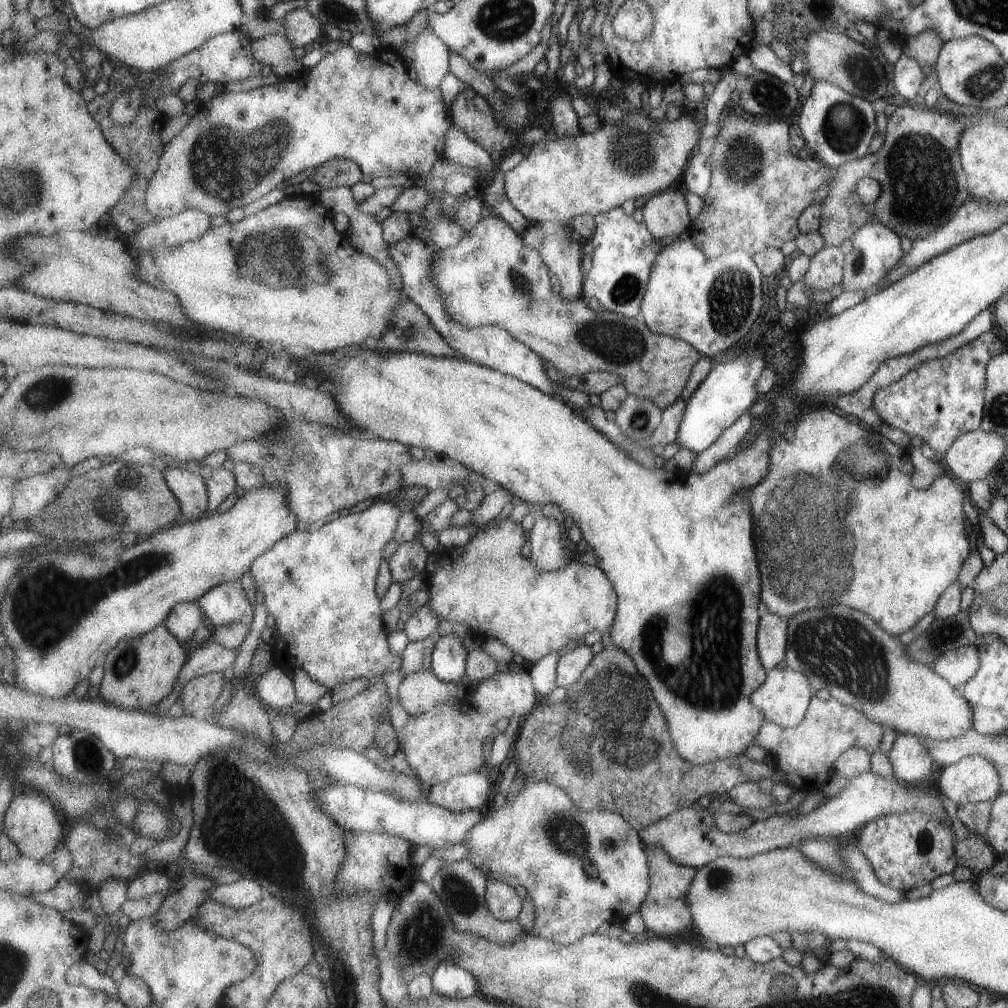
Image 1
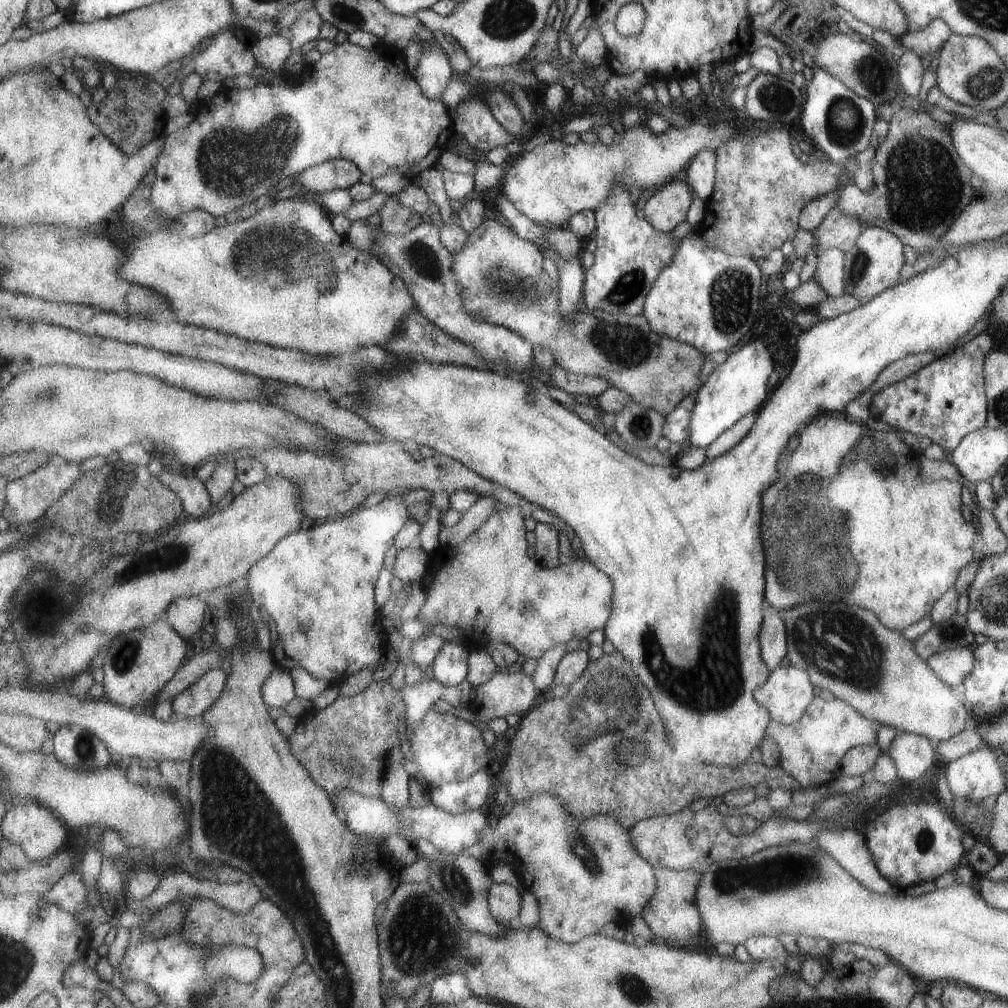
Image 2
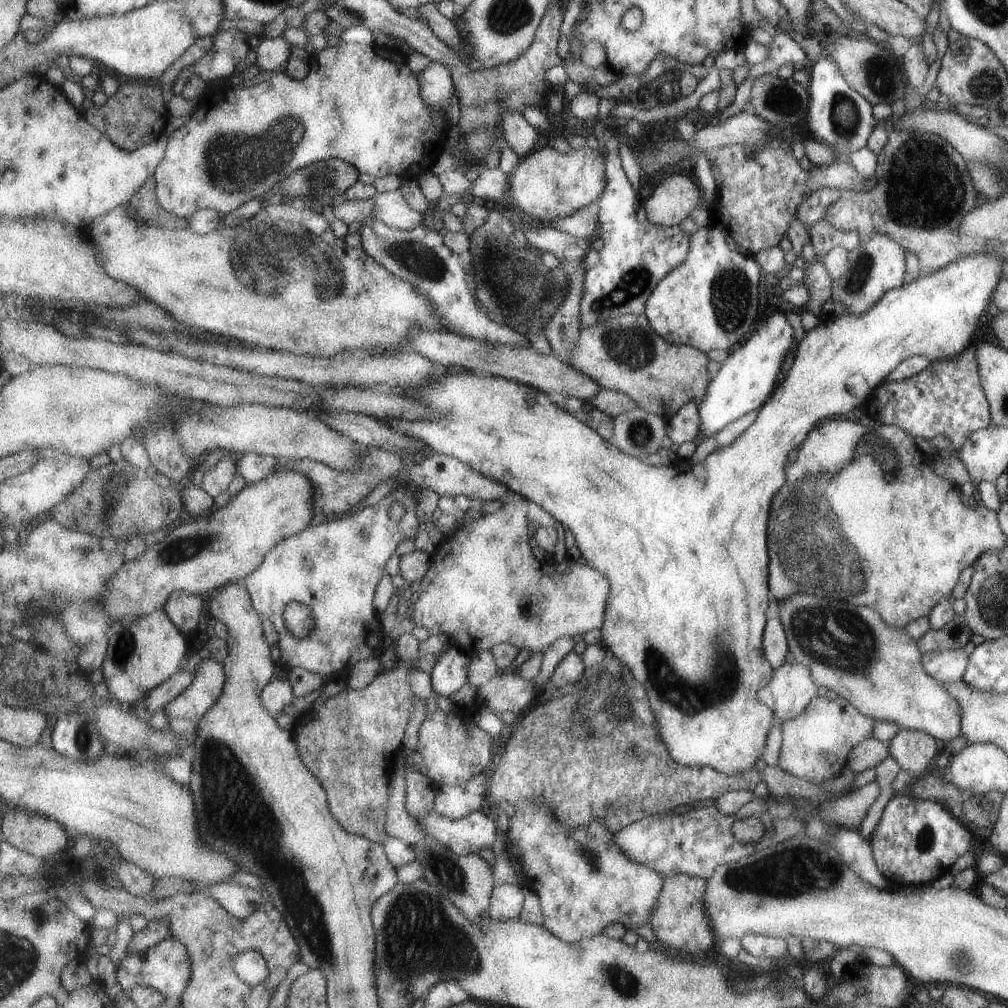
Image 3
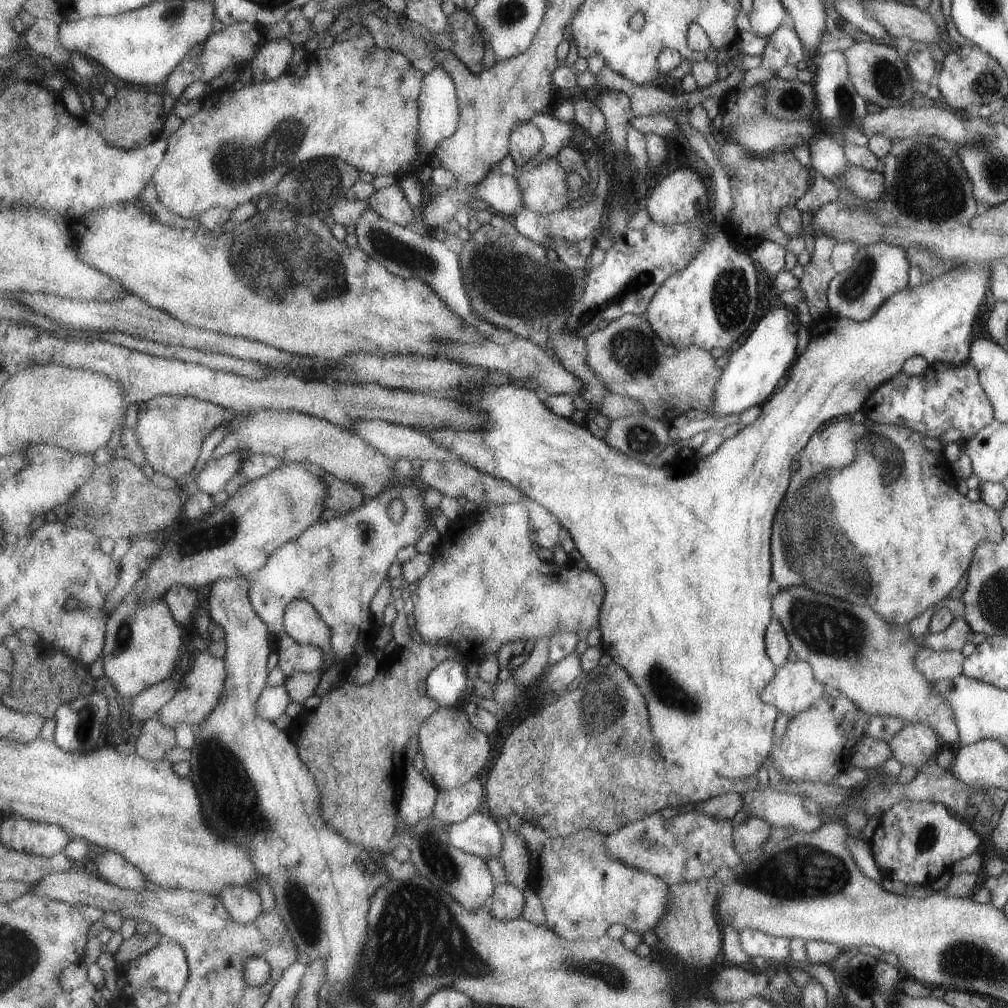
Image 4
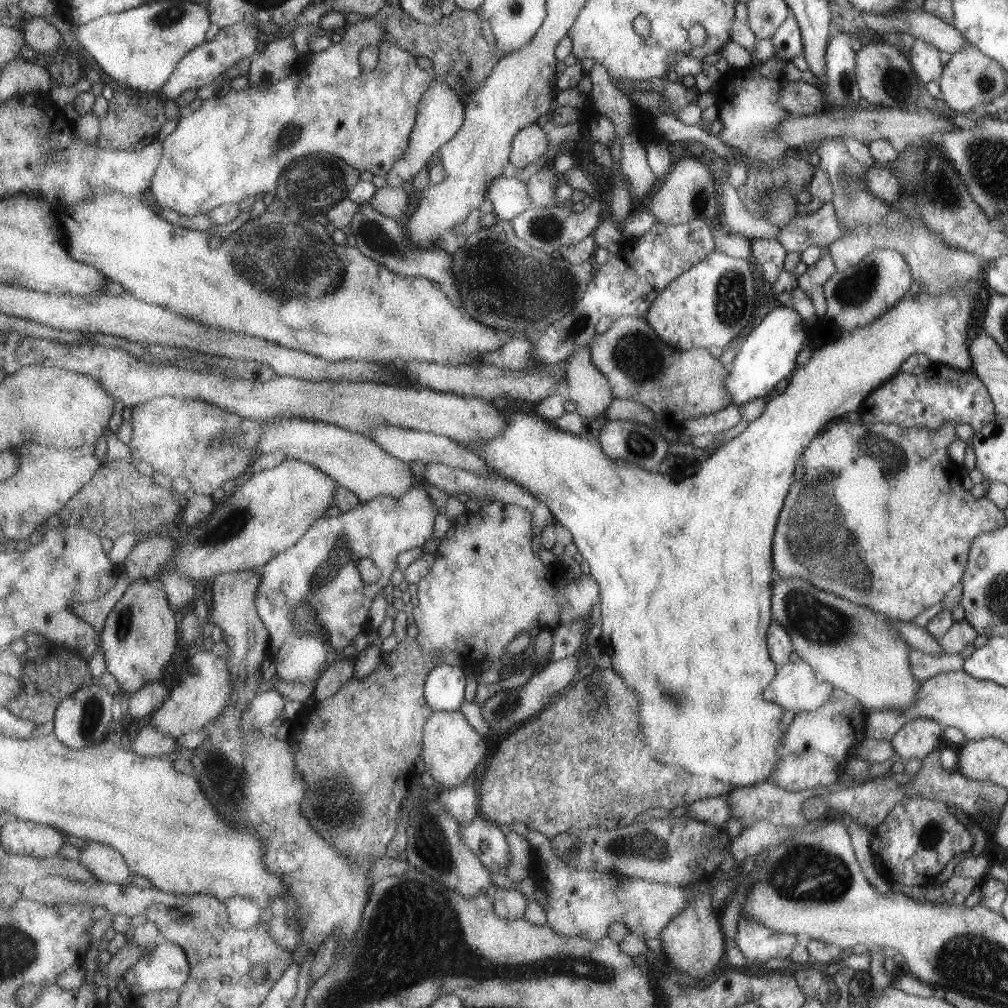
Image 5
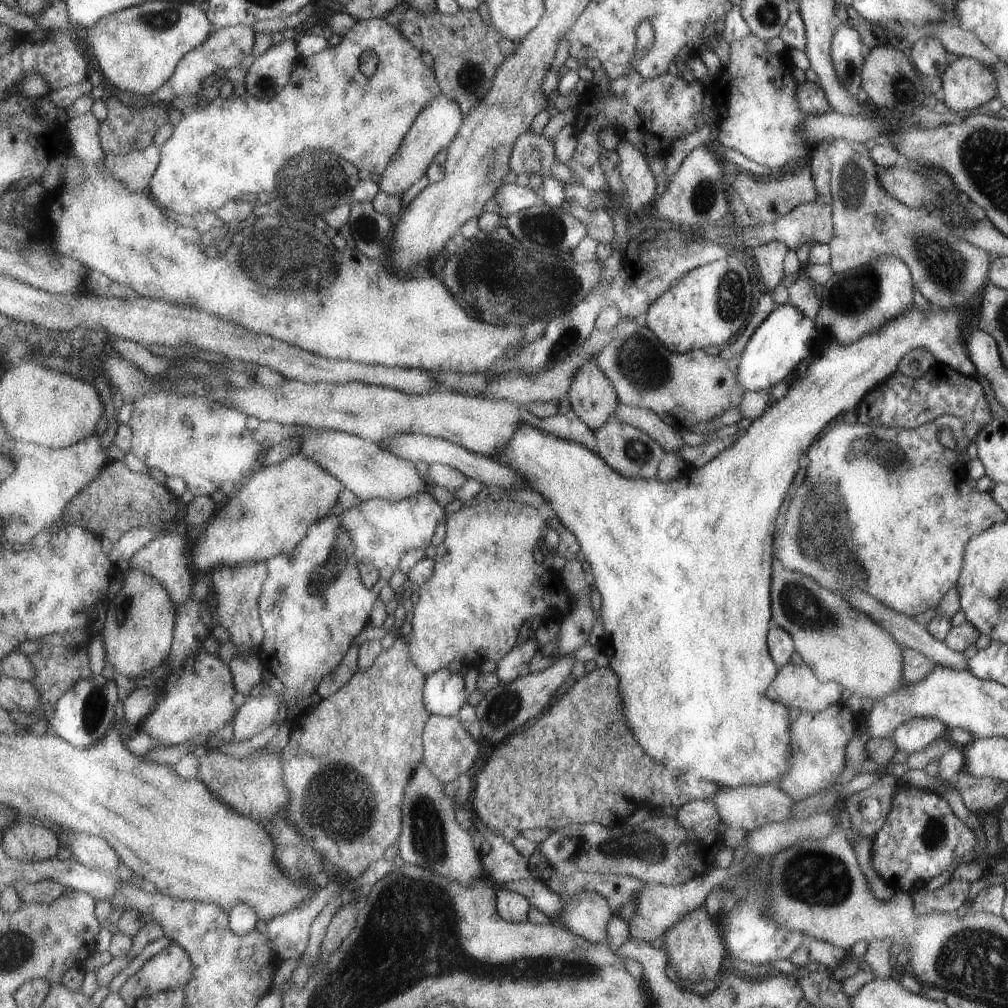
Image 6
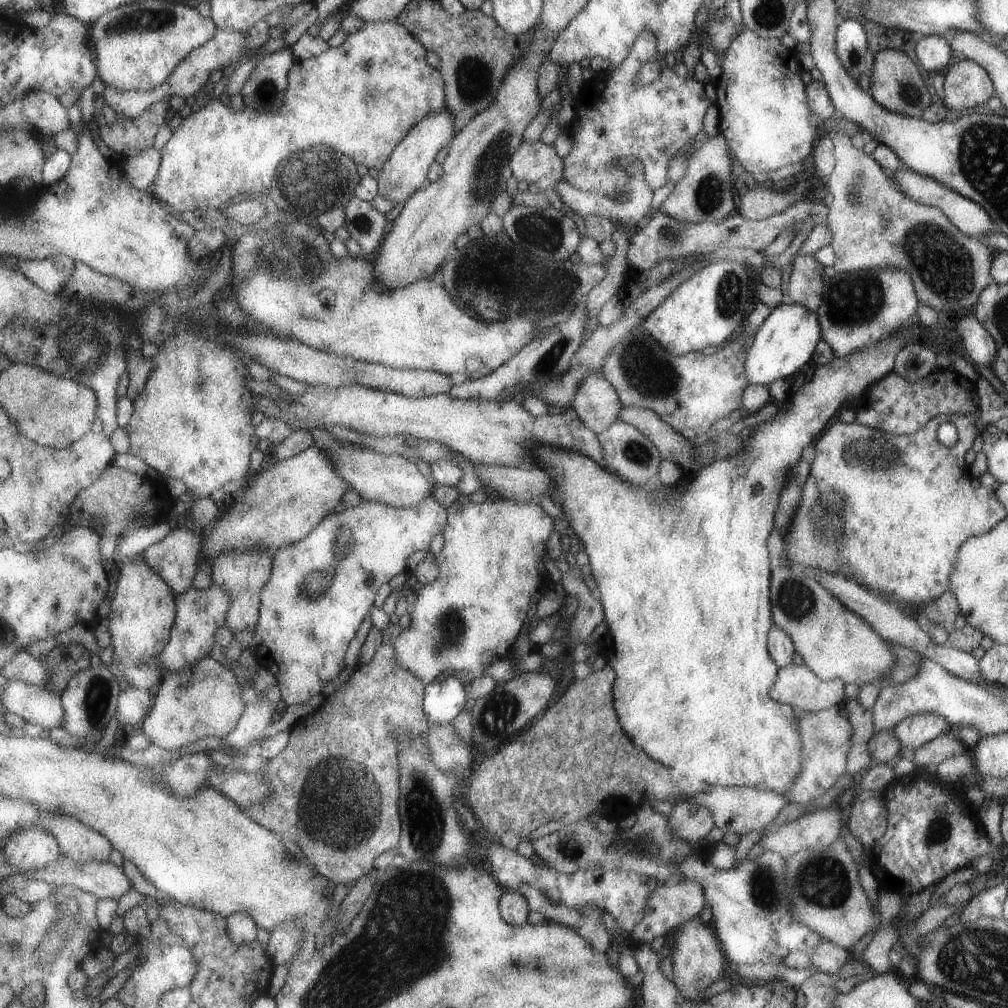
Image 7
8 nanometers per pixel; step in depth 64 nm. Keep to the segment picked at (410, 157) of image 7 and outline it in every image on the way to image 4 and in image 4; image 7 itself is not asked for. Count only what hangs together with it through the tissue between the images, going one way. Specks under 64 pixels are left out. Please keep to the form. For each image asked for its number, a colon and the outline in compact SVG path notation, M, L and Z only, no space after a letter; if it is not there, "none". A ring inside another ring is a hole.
4: M435 66L425 76L423 96L421 96L421 140L419 144L423 152L427 150L429 154L433 154L443 142L453 138L461 126L461 120L463 120L463 108L461 108L455 80L447 70L443 70L441 66Z
5: M437 78L433 88L427 92L427 96L421 102L419 120L411 134L411 146L409 146L407 156L403 160L399 160L395 164L395 168L385 176L387 186L389 188L405 188L407 184L411 184L411 180L427 168L433 154L441 152L443 146L447 146L447 142L451 142L459 134L459 130L463 130L465 122L467 122L467 104L463 102L463 98L459 94L455 94L455 88L439 84L439 78Z
6: M441 94L437 96L431 106L427 106L423 110L423 114L419 116L419 120L415 122L413 130L407 134L403 148L395 154L393 162L387 166L387 172L381 176L381 190L393 196L403 196L413 184L417 184L423 176L427 176L427 172L433 166L435 156L445 148L451 146L451 142L459 136L459 130L463 128L465 122L465 114L463 108L457 100L451 100L449 96Z

